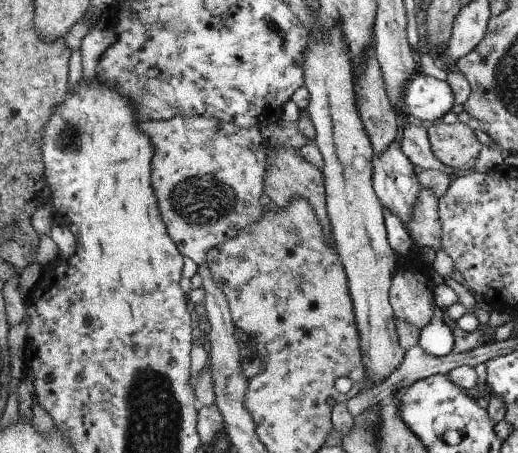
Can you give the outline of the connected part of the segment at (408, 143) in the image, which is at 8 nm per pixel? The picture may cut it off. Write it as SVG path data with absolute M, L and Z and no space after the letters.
M410 122L401 130L400 140L403 151L410 158L412 164L423 167L423 169L439 169L444 173L450 172L449 167L435 157L430 146L426 124Z

